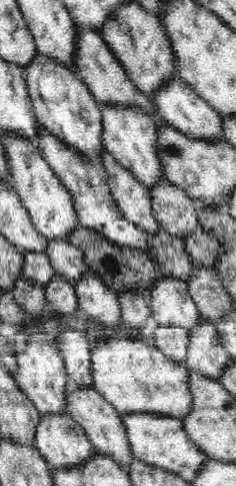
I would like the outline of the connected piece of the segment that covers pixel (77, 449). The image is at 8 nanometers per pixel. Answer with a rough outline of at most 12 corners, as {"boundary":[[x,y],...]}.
{"boundary":[[69,414],[40,416],[34,446],[50,470],[97,450]]}

